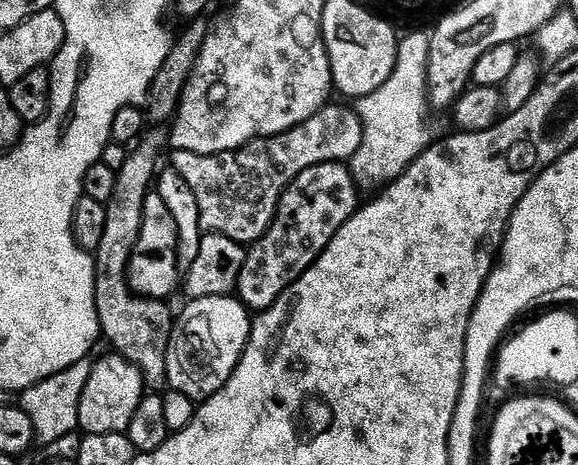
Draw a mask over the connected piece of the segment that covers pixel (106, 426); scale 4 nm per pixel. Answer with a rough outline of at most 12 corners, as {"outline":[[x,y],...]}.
{"outline":[[123,356],[93,361],[80,397],[87,436],[129,433],[144,395]]}

